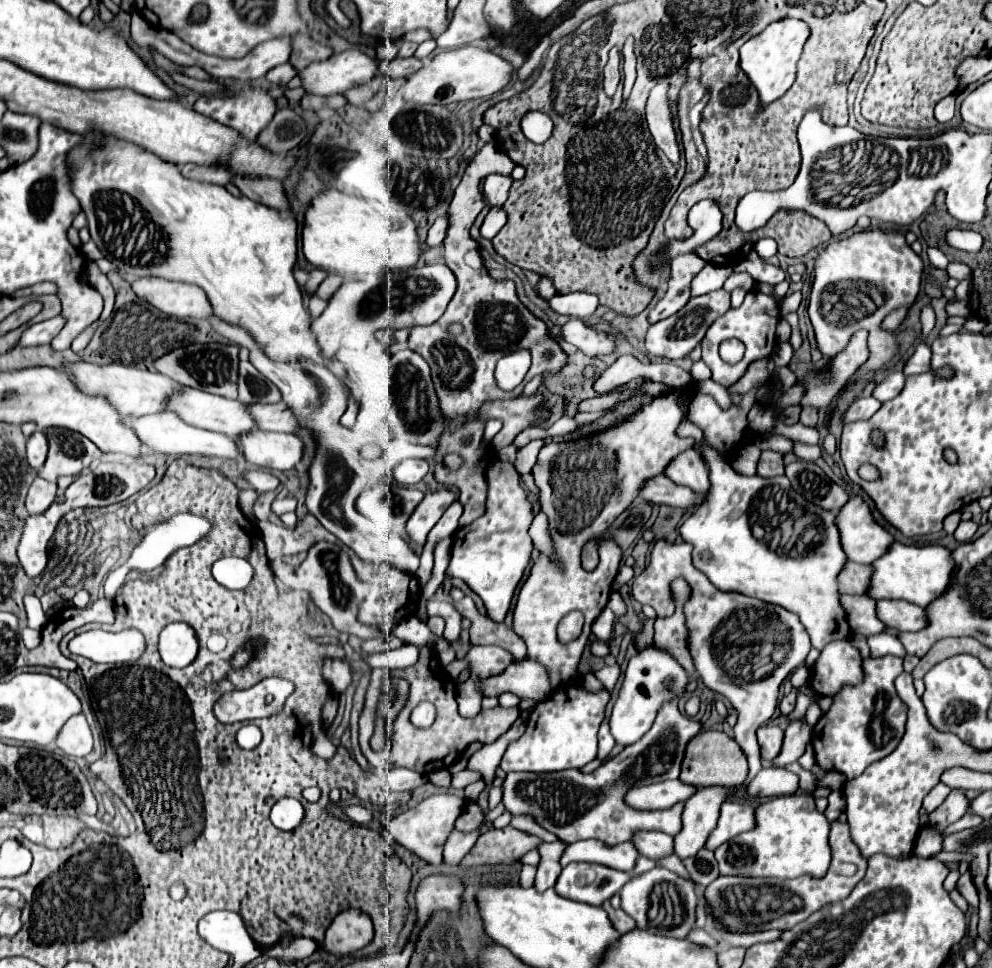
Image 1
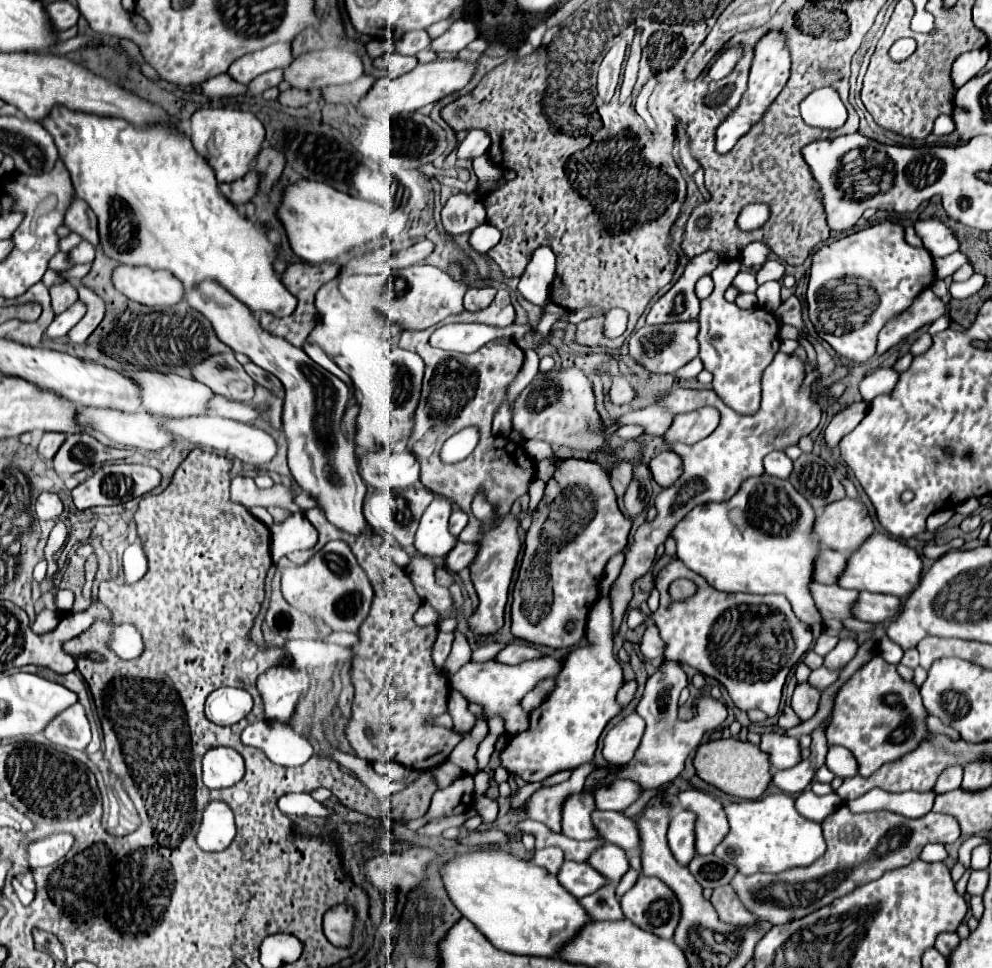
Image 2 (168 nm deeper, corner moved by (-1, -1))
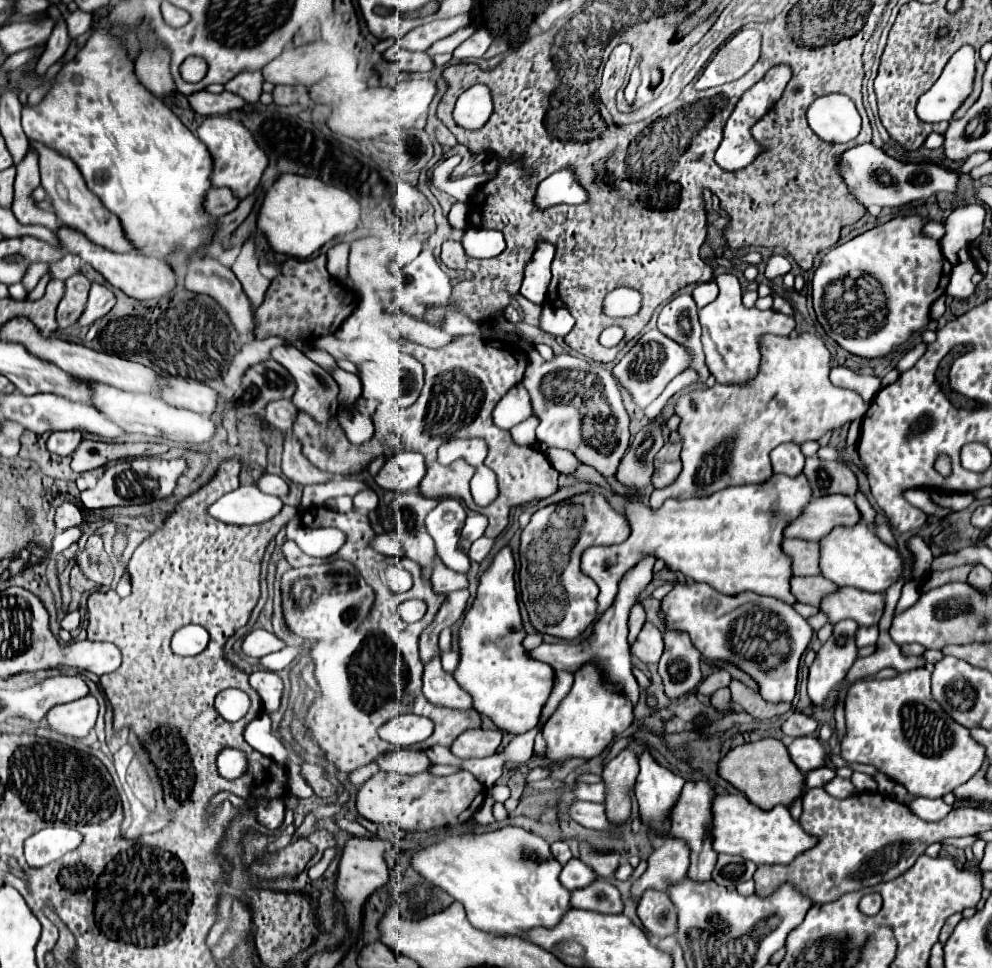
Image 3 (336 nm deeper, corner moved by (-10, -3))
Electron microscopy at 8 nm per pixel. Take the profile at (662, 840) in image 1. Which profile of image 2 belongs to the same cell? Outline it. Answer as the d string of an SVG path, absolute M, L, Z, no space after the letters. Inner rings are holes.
M593 811L593 825L597 833L625 851L639 849L639 831L637 825L617 811Z

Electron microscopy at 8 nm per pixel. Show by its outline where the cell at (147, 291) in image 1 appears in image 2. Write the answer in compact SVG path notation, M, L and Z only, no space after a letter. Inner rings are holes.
M119 265L115 267L111 281L117 291L141 305L167 307L183 299L183 283L177 277L173 277L173 273Z

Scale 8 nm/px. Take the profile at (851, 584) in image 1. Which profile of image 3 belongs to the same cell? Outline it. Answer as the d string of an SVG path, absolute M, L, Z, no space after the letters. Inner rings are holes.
M786 539L786 553L792 557L794 575L820 575L820 545L804 539Z

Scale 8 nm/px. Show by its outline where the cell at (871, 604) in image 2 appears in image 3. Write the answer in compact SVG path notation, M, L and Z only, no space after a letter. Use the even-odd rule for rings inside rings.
M844 587L834 595L822 599L822 611L832 623L842 619L854 619L858 625L878 625L884 615L884 595L870 591L854 591L854 587Z

